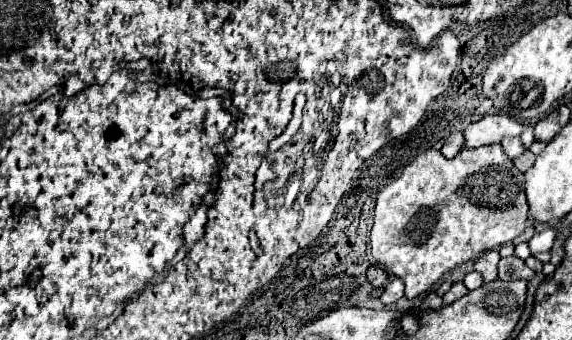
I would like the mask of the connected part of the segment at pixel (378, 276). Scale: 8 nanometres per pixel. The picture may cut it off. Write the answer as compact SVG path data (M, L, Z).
M369 267L367 269L367 279L375 285L375 287L383 287L387 283L387 273L381 267Z

